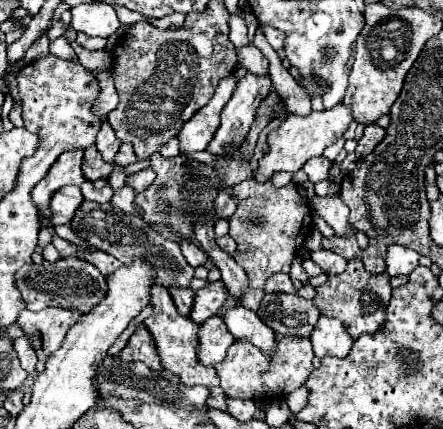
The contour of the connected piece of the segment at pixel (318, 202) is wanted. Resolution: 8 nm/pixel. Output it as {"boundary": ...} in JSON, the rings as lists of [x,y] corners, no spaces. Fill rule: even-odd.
{"boundary":[[[316,196],[310,200],[310,208],[314,214],[322,216],[340,238],[344,238],[344,236],[352,234],[352,230],[356,230],[348,222],[348,206],[344,206],[344,202],[338,196],[328,196],[328,198]]]}

